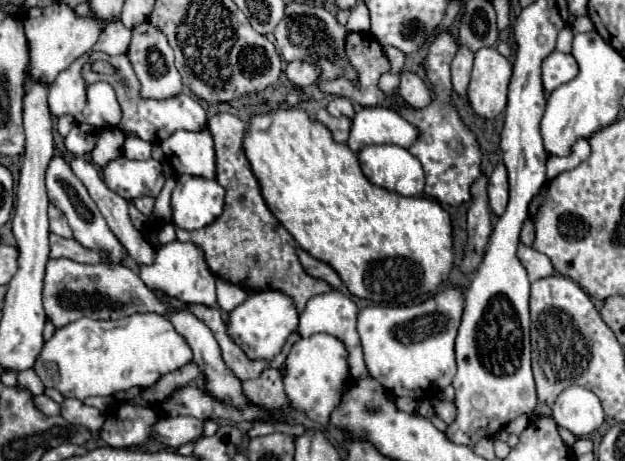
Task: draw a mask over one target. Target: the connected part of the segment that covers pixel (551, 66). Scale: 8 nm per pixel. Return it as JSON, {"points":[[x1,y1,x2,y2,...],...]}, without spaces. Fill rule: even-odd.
{"points":[[553,50,541,64,543,72,543,88,545,92,553,92,557,86,573,80,577,76,577,62,571,54,563,54]]}

